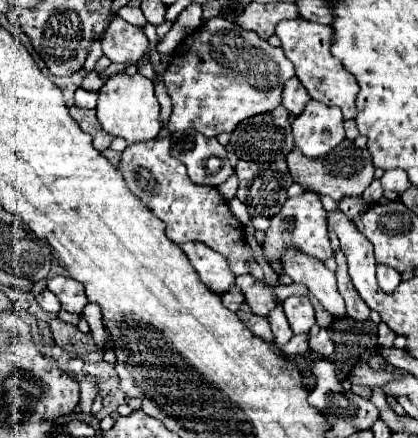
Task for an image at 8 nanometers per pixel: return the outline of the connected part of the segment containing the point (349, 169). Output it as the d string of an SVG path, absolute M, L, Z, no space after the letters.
M349 140L341 142L341 146L337 146L335 150L331 150L321 158L305 158L299 150L293 148L287 154L287 166L289 166L289 174L297 184L301 184L305 190L311 190L315 194L327 194L335 202L339 202L345 196L361 196L363 190L373 182L373 172L375 172L369 152L357 148Z

